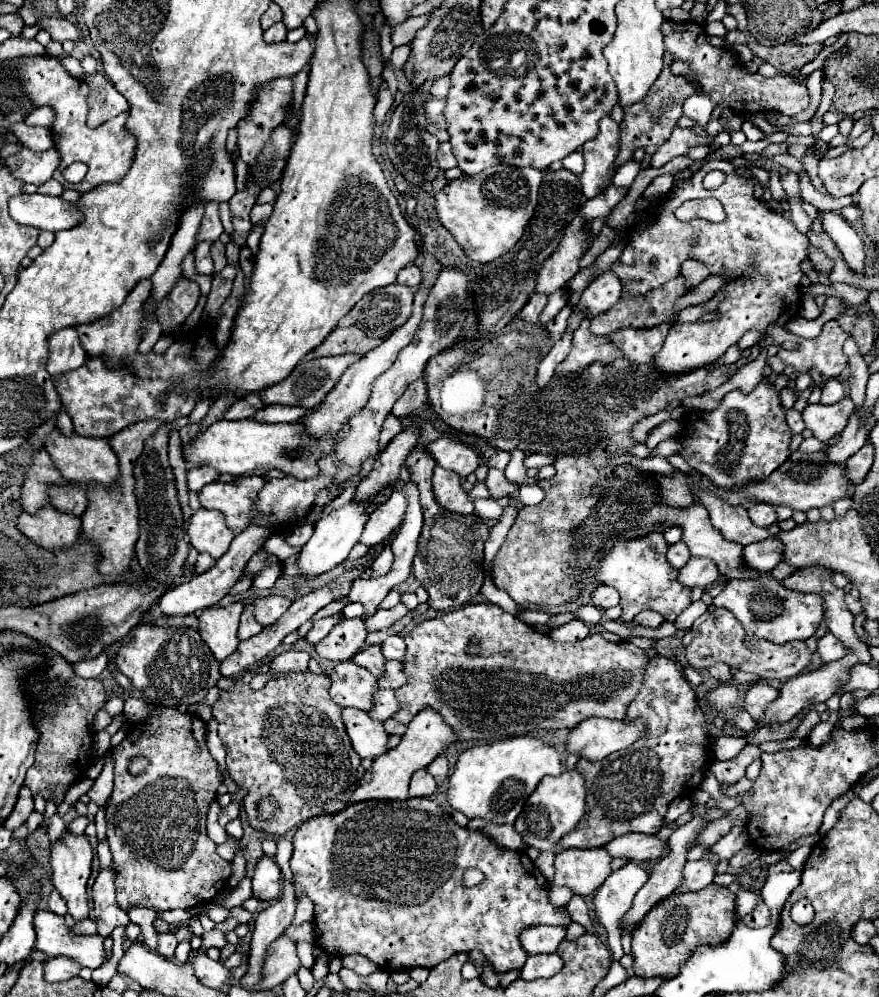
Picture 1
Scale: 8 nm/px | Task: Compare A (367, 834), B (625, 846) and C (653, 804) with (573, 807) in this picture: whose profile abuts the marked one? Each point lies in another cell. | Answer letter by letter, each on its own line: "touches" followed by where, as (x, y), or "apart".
A: touches (541, 873)
B: apart
C: touches (585, 807)

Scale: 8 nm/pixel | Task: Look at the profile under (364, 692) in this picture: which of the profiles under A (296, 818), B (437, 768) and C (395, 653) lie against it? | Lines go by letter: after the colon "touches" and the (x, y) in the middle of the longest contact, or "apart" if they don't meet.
A: touches (329, 694)
B: apart
C: apart

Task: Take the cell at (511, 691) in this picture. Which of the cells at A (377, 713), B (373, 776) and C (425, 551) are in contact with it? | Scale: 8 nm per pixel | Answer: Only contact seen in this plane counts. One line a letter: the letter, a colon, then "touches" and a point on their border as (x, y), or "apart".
A: touches (398, 703)
B: touches (441, 717)
C: touches (455, 607)

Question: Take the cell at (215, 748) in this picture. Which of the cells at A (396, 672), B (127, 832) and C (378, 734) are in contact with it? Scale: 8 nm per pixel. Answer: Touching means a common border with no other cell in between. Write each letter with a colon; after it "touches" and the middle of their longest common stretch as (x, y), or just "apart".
A: apart
B: touches (210, 753)
C: apart

